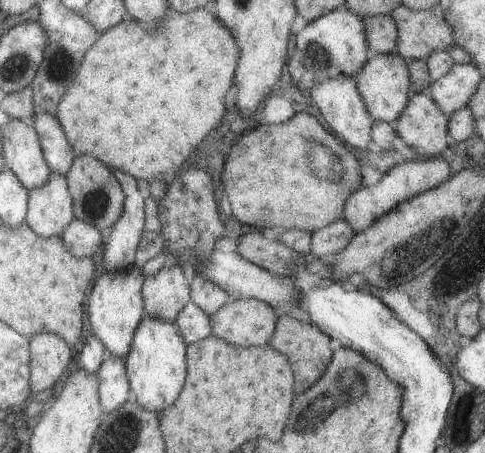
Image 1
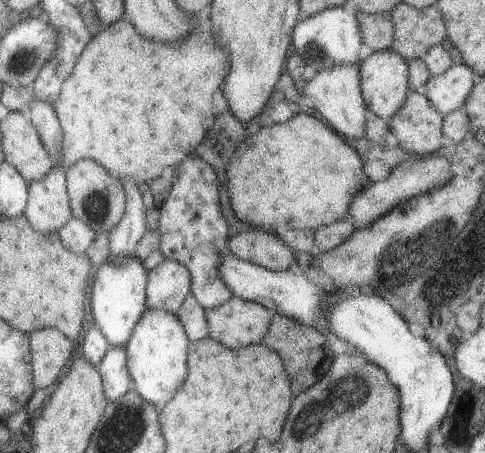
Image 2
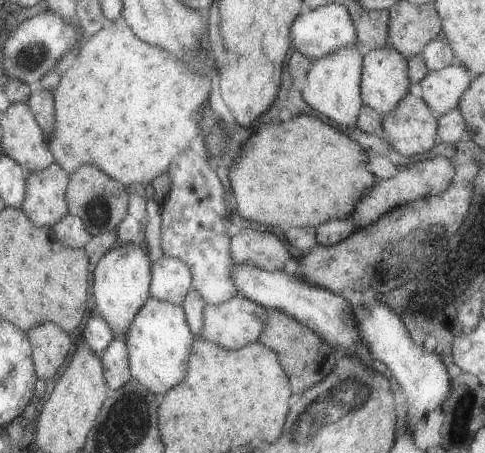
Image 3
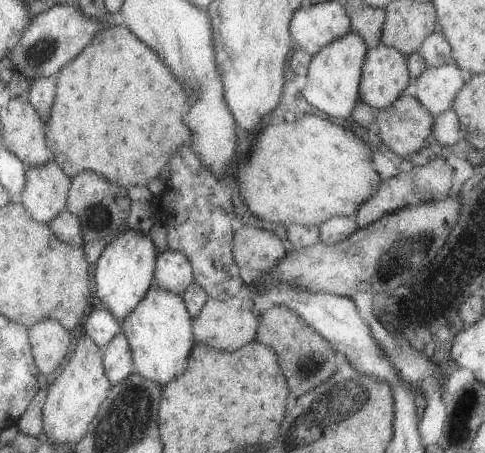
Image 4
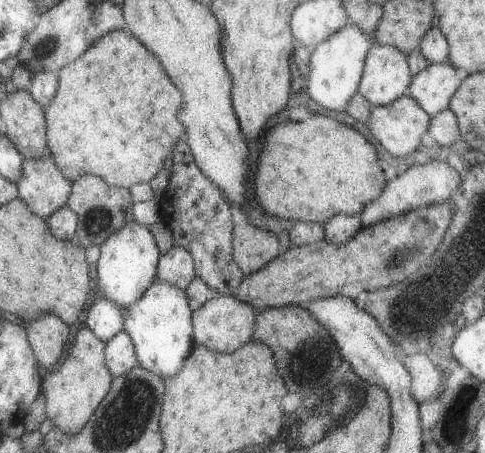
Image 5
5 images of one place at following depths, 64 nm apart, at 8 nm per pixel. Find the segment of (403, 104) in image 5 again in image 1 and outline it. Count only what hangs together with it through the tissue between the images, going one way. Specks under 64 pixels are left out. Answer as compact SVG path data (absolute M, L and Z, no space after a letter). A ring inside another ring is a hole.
M427 92L411 94L405 110L395 120L395 134L421 158L439 158L451 144L447 138L447 114L433 104Z

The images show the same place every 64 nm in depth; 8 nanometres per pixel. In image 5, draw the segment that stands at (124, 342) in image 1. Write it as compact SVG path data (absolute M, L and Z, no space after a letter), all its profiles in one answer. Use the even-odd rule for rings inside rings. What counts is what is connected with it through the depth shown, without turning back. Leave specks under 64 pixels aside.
M125 222L121 230L111 234L101 246L97 258L97 294L83 310L81 324L87 326L99 340L107 342L123 330L125 310L137 302L139 296L155 280L155 268L159 262L159 248L155 246L153 234L147 226L137 222Z

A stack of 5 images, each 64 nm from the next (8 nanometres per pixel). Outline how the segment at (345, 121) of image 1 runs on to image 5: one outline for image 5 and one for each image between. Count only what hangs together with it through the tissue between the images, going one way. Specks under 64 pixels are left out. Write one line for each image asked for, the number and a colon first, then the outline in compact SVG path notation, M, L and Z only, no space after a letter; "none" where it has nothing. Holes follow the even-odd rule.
2: M341 64L325 68L323 72L315 72L313 78L303 88L303 102L309 104L309 108L317 110L321 114L321 122L335 130L337 136L345 136L347 140L353 138L365 138L365 104L359 90L359 64Z
3: M355 42L353 46L345 46L339 48L337 52L331 52L329 56L317 58L315 62L311 62L309 72L303 76L305 86L301 90L301 98L305 100L305 104L309 104L309 108L323 114L321 120L325 120L335 128L355 128L357 124L357 114L361 112L363 106L359 92L363 54L365 48L359 42Z
4: M347 32L347 36L333 40L331 44L325 44L325 48L321 48L311 58L305 74L305 88L301 96L307 100L307 104L329 114L329 118L347 120L359 100L359 82L361 82L361 70L367 50L369 48L365 40L355 32Z
5: M349 22L341 30L333 32L333 36L327 36L321 44L317 44L317 48L309 56L309 72L307 72L307 86L305 86L309 100L321 104L325 110L345 112L347 100L359 88L365 56L369 48L373 48L373 38L365 34L359 26Z

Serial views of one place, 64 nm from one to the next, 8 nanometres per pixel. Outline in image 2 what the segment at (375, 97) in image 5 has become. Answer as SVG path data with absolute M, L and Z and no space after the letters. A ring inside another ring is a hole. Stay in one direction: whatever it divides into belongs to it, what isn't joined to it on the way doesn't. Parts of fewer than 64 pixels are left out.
M391 50L385 52L373 52L359 64L359 90L363 104L371 116L391 120L391 116L401 108L409 92L421 92L421 86L429 80L429 72L421 58L405 62L401 56L397 56Z

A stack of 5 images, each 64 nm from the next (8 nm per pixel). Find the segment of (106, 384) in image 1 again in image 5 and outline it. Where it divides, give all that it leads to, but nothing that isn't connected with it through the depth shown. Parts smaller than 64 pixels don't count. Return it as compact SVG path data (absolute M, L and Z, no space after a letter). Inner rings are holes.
M121 330L119 334L115 334L113 338L109 338L105 342L103 358L105 358L107 370L111 372L113 378L127 374L137 364L133 342L131 342L131 338L127 336L125 330Z

